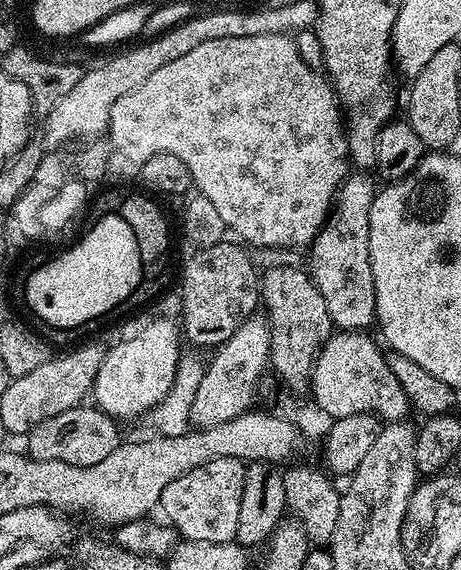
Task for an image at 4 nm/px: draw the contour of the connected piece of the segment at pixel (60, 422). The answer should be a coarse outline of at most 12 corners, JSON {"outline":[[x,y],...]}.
{"outline":[[77,406],[27,433],[27,455],[95,466],[122,442],[117,421]]}

